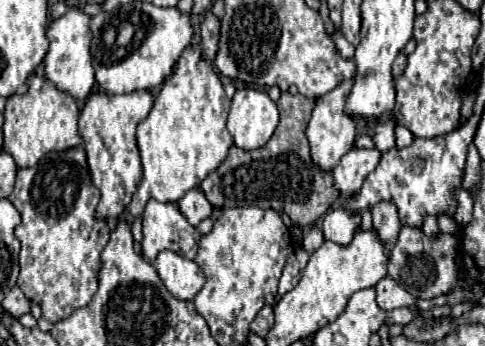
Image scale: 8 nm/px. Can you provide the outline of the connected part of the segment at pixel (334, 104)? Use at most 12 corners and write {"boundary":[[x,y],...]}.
{"boundary":[[352,79],[316,101],[306,137],[312,161],[332,171],[354,147],[344,113]]}

